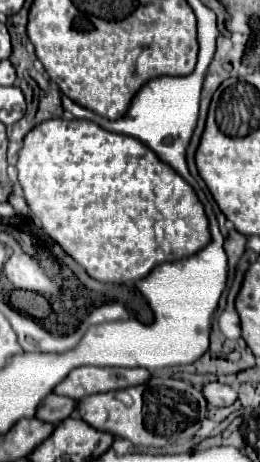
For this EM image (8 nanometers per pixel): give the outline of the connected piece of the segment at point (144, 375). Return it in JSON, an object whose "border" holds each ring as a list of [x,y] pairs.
{"border":[[[81,366],[75,368],[57,388],[55,394],[67,396],[73,400],[81,400],[99,392],[113,392],[127,386],[137,386],[149,380],[149,372],[143,368],[97,368],[97,366]]]}

